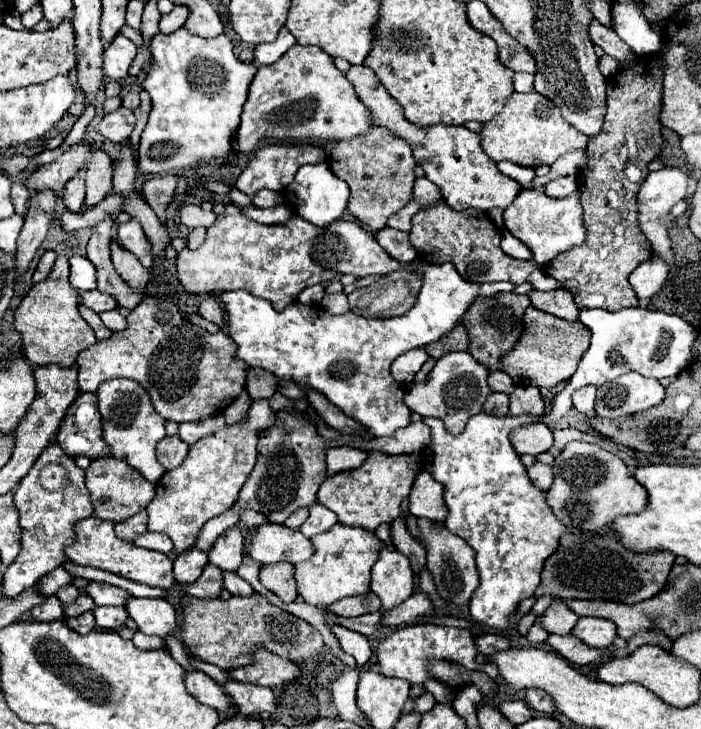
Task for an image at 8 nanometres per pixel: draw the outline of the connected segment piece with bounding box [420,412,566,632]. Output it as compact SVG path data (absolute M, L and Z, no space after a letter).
M482 412L468 420L466 430L462 434L452 436L446 432L440 420L428 418L426 424L432 430L432 442L420 454L422 468L428 470L436 482L444 484L444 502L448 506L448 518L444 526L452 534L458 534L462 540L466 540L476 552L480 584L472 596L470 614L474 620L502 632L518 632L518 622L512 620L514 610L518 608L520 600L534 596L534 590L540 584L540 572L542 572L544 560L552 552L556 552L560 536L566 533L564 524L552 514L552 508L546 504L546 494L540 488L532 486L526 474L526 468L520 462L520 456L510 444L508 434L514 428L528 422L530 422L530 416L492 418L490 414Z

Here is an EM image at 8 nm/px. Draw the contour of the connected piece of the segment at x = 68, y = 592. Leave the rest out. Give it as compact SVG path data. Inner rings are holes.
M68 584L68 586L64 586L64 588L60 588L56 596L58 596L60 600L62 600L62 604L70 604L70 602L76 602L76 598L80 596L80 590L78 590L76 586L72 586L72 584Z

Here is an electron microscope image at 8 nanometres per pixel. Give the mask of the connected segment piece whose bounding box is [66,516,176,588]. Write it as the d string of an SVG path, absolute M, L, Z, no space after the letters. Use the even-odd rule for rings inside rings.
M94 516L76 524L76 542L72 546L68 546L66 554L68 554L68 560L78 566L92 566L92 568L108 570L108 572L130 578L140 584L170 588L176 582L174 572L172 572L172 560L166 554L154 552L154 550L144 550L130 542L118 540L114 534L114 524L98 520Z

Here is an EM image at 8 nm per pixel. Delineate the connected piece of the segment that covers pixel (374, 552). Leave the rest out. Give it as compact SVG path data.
M336 524L332 530L312 538L314 554L308 562L296 564L296 584L302 600L310 606L326 608L346 596L366 596L370 592L370 568L378 558L382 540L372 532Z

